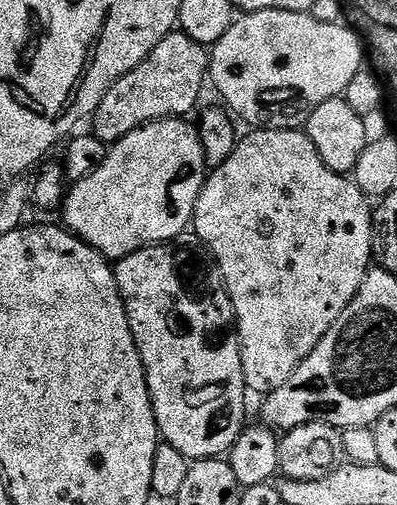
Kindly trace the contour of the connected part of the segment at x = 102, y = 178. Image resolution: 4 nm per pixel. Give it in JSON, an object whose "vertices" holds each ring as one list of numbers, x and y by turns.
{"vertices":[[164,118,158,122,148,122,112,143,105,163,91,176,87,176,87,180,72,183,71,189,64,196,63,225,110,260,126,258,147,246,172,243,172,238,177,238,185,229,190,229,206,177,203,144,194,123,189,123,185,118]]}

